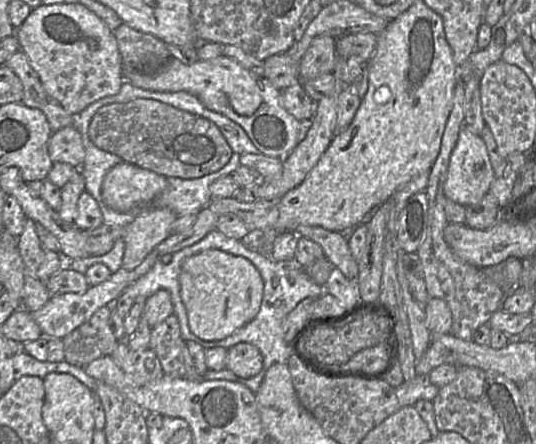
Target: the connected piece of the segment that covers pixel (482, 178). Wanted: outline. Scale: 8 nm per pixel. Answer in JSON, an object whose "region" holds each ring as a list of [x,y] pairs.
{"region":[[[463,125],[450,156],[444,183],[445,197],[462,206],[473,206],[479,203],[489,192],[494,178],[495,172],[484,141],[480,135],[475,134],[469,127]]]}

